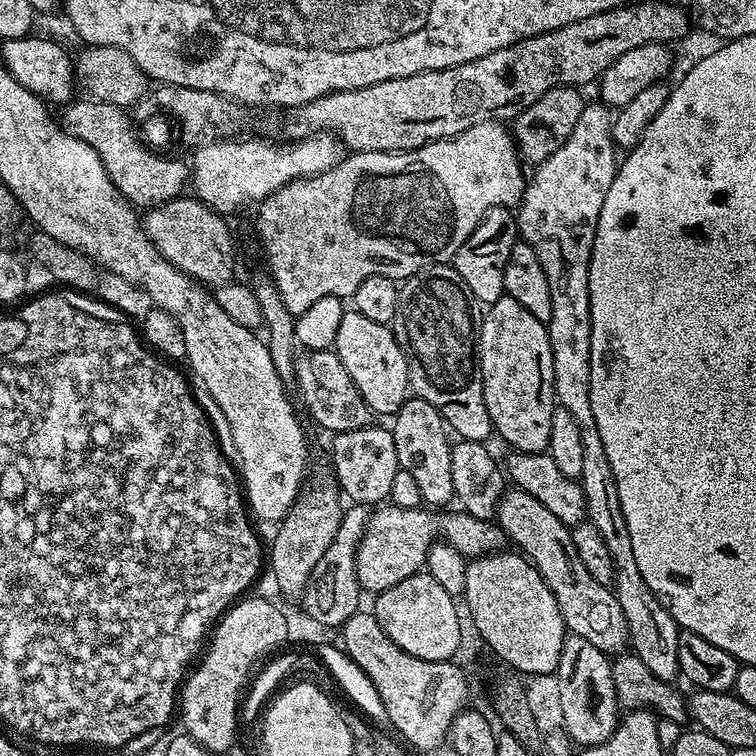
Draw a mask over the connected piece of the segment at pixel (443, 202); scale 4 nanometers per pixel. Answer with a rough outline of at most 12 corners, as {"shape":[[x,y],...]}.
{"shape":[[487,120],[259,201],[294,317],[448,264],[524,197]]}

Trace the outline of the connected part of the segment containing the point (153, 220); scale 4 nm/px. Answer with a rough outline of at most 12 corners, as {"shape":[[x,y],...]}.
{"shape":[[184,194],[147,209],[150,242],[205,286],[233,279],[232,232]]}

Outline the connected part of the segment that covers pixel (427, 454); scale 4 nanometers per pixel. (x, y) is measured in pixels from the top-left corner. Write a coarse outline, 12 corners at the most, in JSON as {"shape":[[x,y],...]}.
{"shape":[[409,398],[390,424],[400,468],[428,506],[454,500],[449,429]]}

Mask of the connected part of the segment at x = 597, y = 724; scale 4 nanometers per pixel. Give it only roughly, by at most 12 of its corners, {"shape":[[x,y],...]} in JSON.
{"shape":[[565,635],[554,675],[572,744],[606,742],[622,715],[609,653]]}

